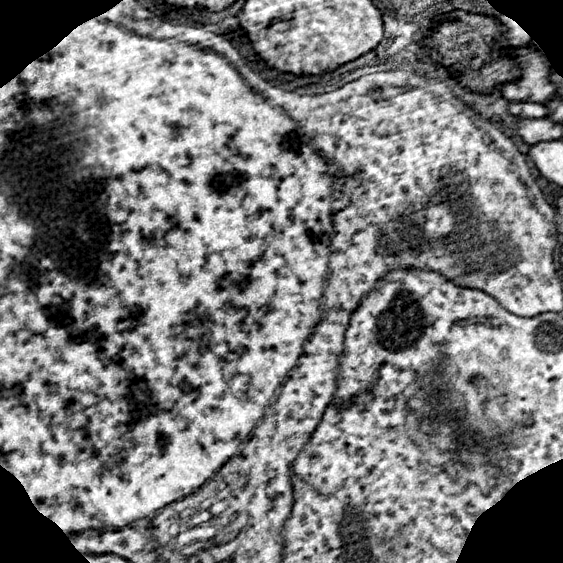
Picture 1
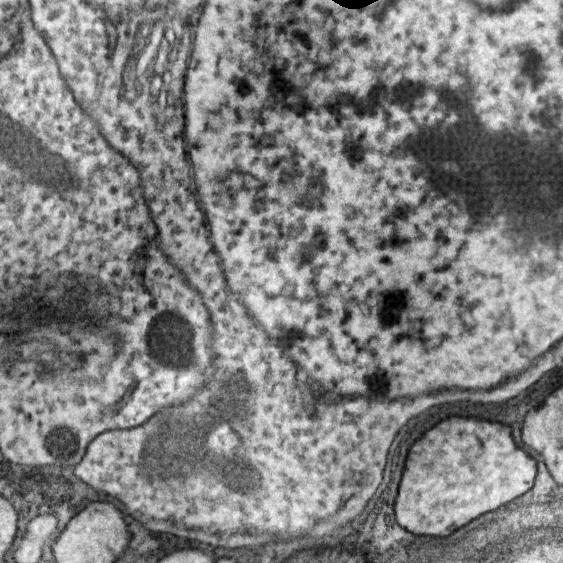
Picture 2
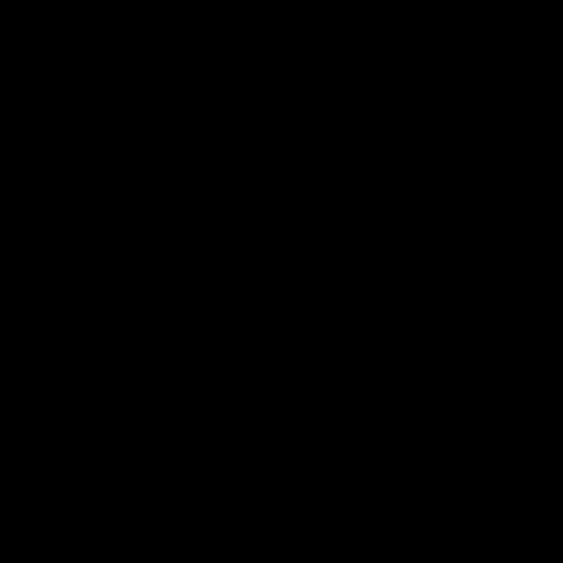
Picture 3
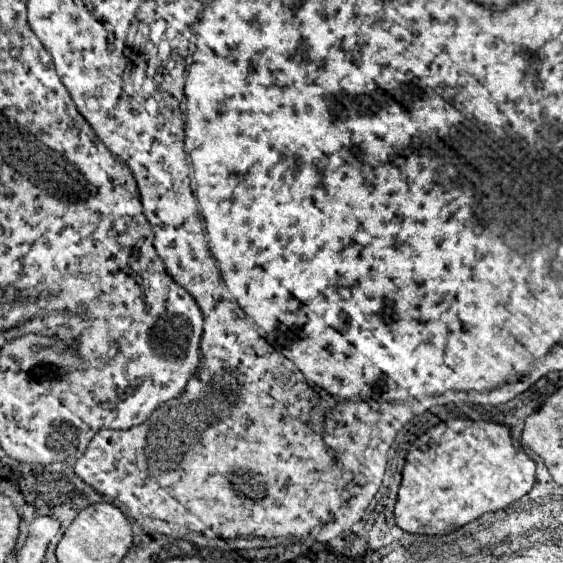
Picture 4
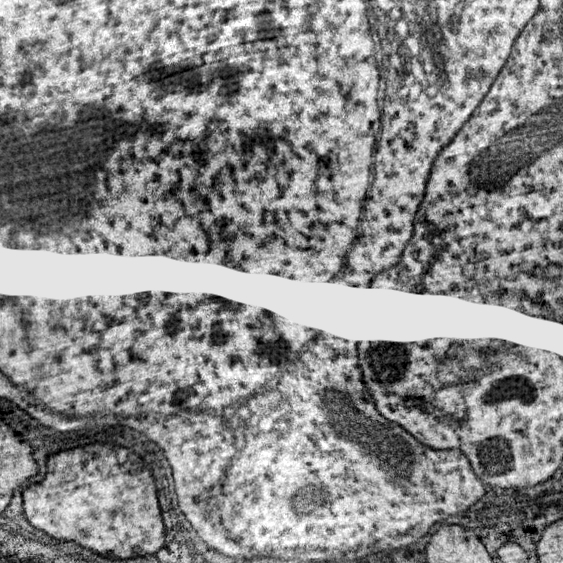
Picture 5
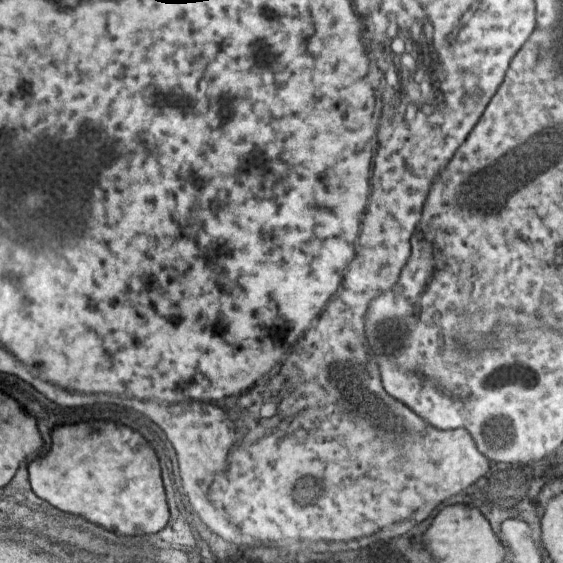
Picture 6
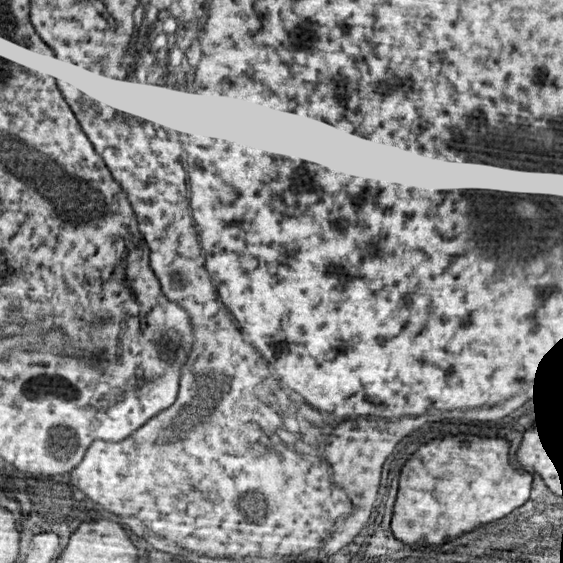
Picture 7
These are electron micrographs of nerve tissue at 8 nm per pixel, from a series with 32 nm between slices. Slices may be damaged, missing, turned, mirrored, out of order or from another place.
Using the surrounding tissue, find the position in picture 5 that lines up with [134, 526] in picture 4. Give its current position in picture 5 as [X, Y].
[425, 544]

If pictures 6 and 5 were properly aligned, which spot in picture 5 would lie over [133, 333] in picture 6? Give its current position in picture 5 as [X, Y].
[130, 349]

